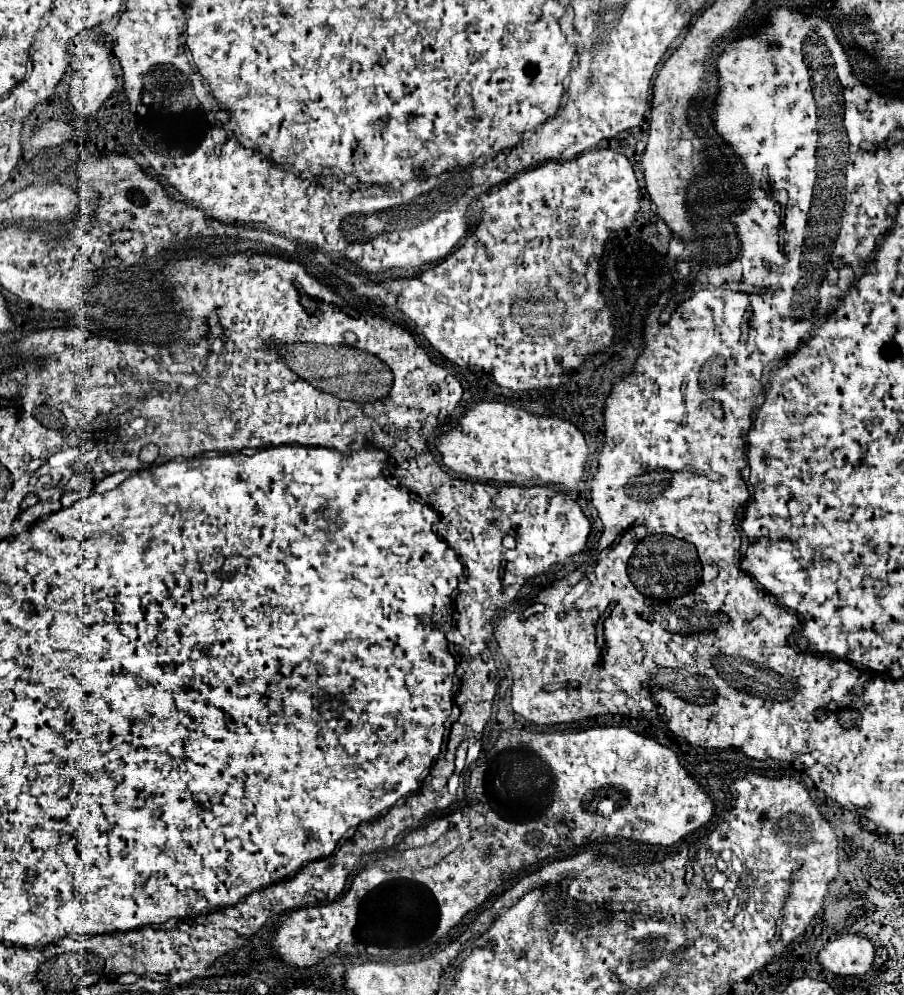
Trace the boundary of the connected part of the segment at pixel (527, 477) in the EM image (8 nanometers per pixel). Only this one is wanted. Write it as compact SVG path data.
M480 401L458 419L458 431L434 439L442 463L458 475L482 483L500 485L544 485L574 489L588 457L588 445L580 429L560 417L532 415L522 407L498 401Z

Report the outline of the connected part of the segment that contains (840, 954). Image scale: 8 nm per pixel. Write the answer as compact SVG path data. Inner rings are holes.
M842 935L830 941L820 953L818 963L830 973L848 977L848 975L866 975L874 961L874 947L866 937L860 935Z

